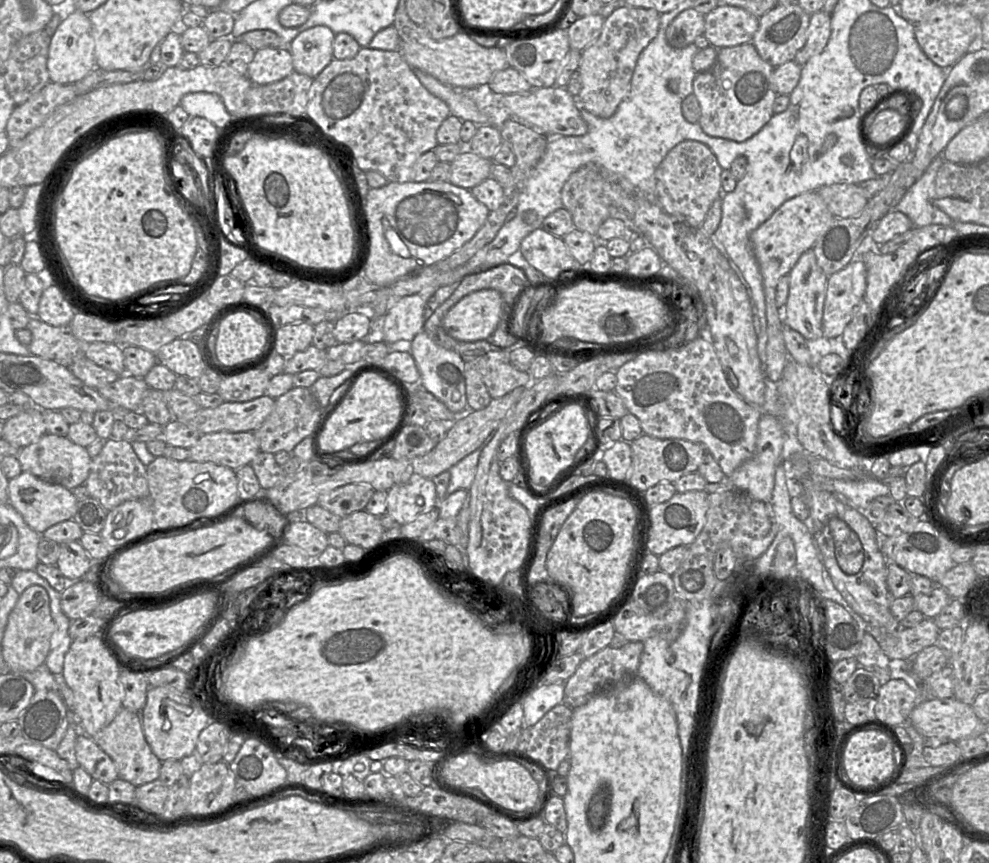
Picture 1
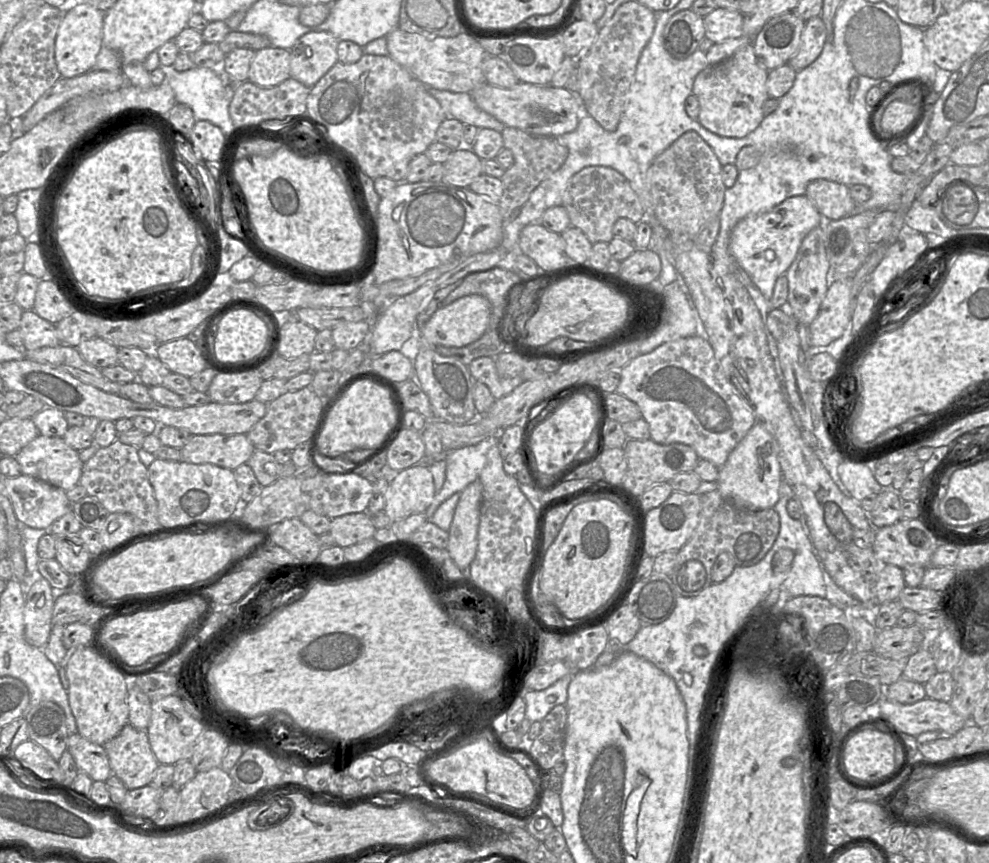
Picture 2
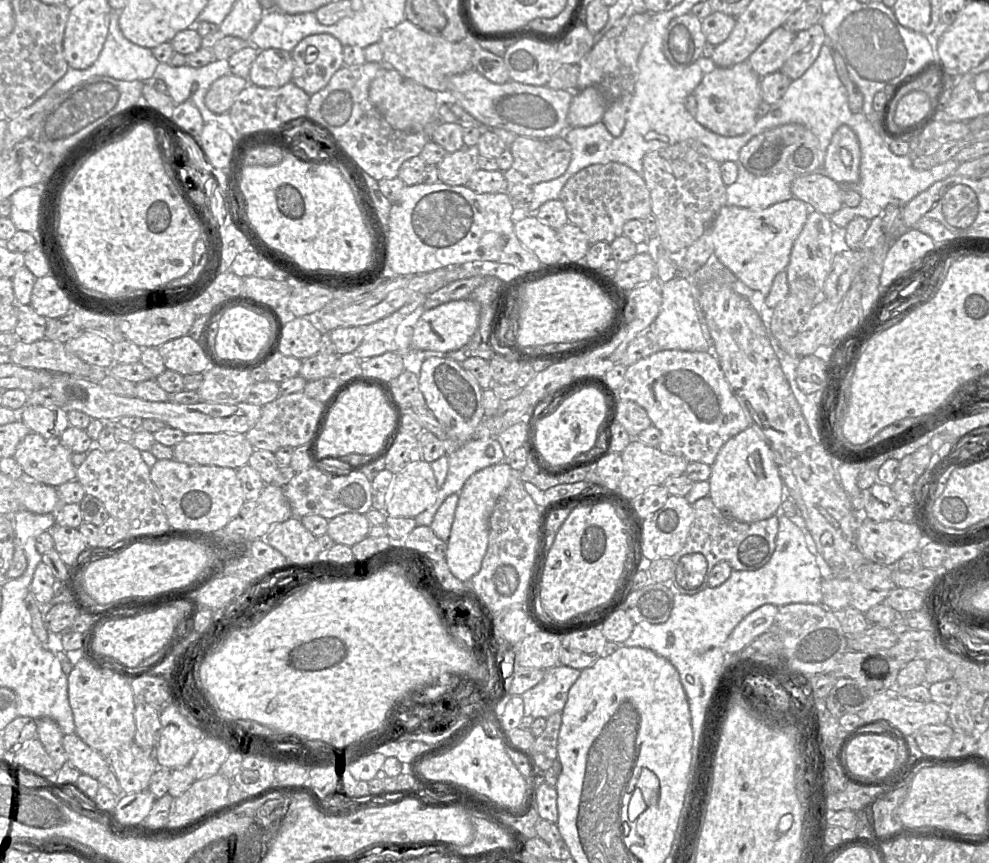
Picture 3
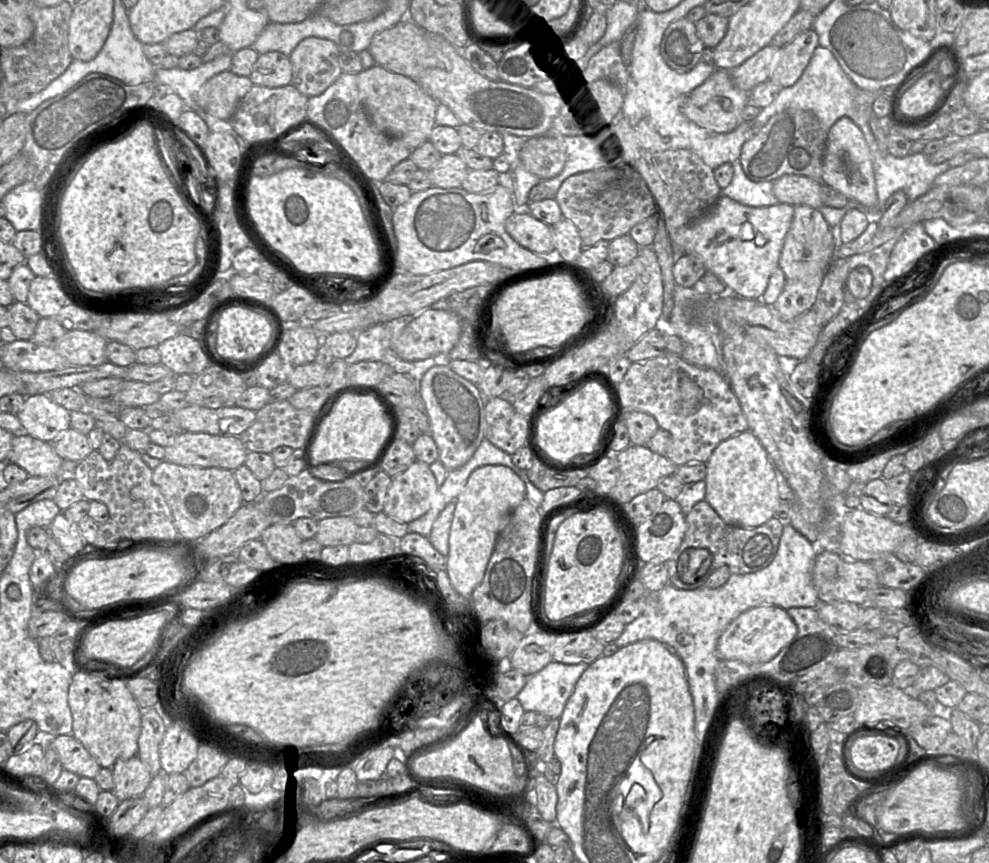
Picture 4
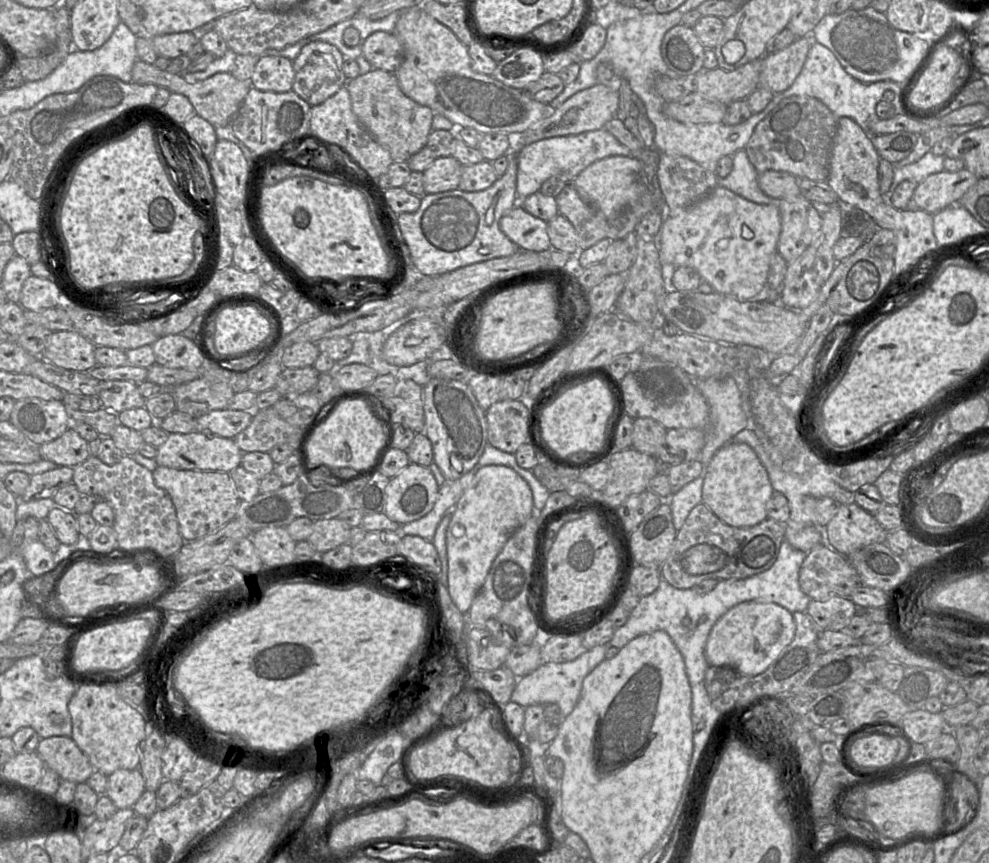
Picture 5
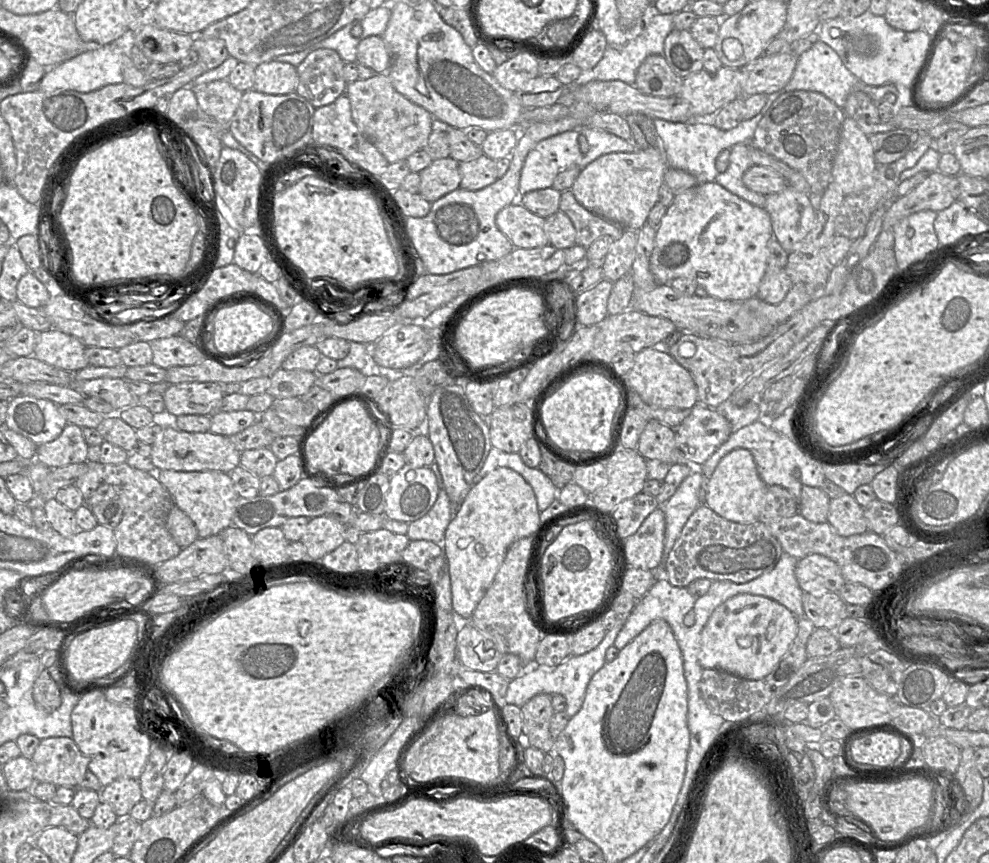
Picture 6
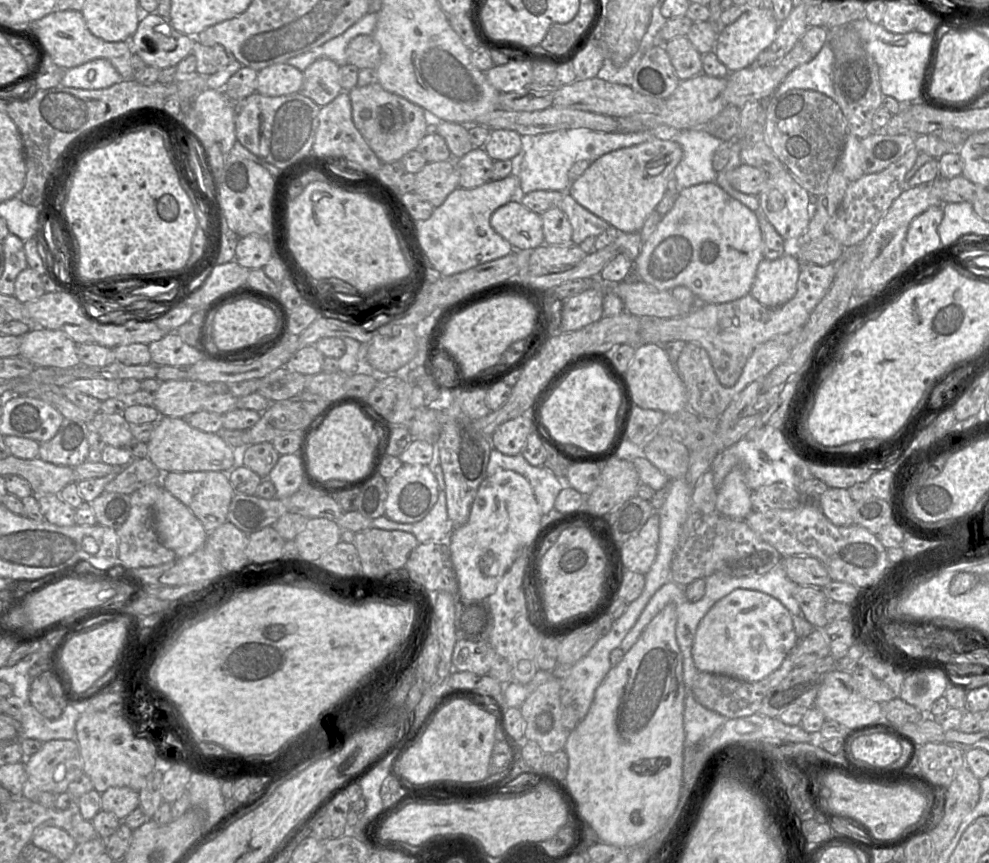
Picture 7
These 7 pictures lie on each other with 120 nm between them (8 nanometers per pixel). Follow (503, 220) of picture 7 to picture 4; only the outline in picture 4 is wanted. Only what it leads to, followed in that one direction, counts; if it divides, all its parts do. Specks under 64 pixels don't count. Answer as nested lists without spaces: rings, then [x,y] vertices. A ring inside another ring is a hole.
[[[513,213],[506,220],[505,229],[525,249],[538,255],[554,255],[552,227],[531,214]]]

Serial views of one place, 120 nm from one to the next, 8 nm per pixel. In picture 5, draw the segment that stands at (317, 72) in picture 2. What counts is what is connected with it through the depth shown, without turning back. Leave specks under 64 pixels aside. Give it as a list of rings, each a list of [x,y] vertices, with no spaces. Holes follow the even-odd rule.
[[[323,41],[306,44],[293,60],[292,90],[312,107],[323,103],[348,82],[343,71],[343,60],[342,53],[332,44]]]

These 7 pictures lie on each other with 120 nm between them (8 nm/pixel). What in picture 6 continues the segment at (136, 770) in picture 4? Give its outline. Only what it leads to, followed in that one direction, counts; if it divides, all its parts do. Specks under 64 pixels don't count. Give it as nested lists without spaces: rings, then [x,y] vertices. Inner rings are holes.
[[[118,778],[104,786],[100,792],[101,799],[109,803],[119,819],[129,816],[133,806],[142,800],[138,779]]]

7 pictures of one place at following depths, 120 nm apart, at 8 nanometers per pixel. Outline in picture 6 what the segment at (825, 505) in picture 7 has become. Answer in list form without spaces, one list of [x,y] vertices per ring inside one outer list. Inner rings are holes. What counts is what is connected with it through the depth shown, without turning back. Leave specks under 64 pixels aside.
[[[847,493],[830,500],[827,522],[837,534],[844,537],[867,531],[863,508],[853,495]]]

